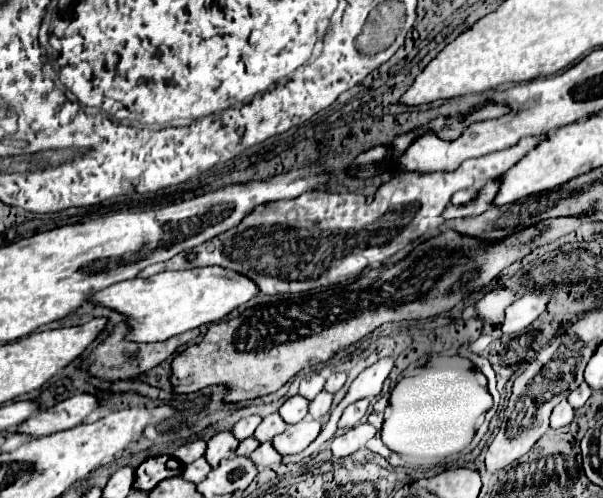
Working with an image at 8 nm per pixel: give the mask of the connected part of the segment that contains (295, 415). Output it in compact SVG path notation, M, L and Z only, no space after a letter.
M291 396L289 400L285 400L285 404L279 408L279 414L281 418L287 422L287 424L297 424L305 418L307 414L307 400L303 396Z

